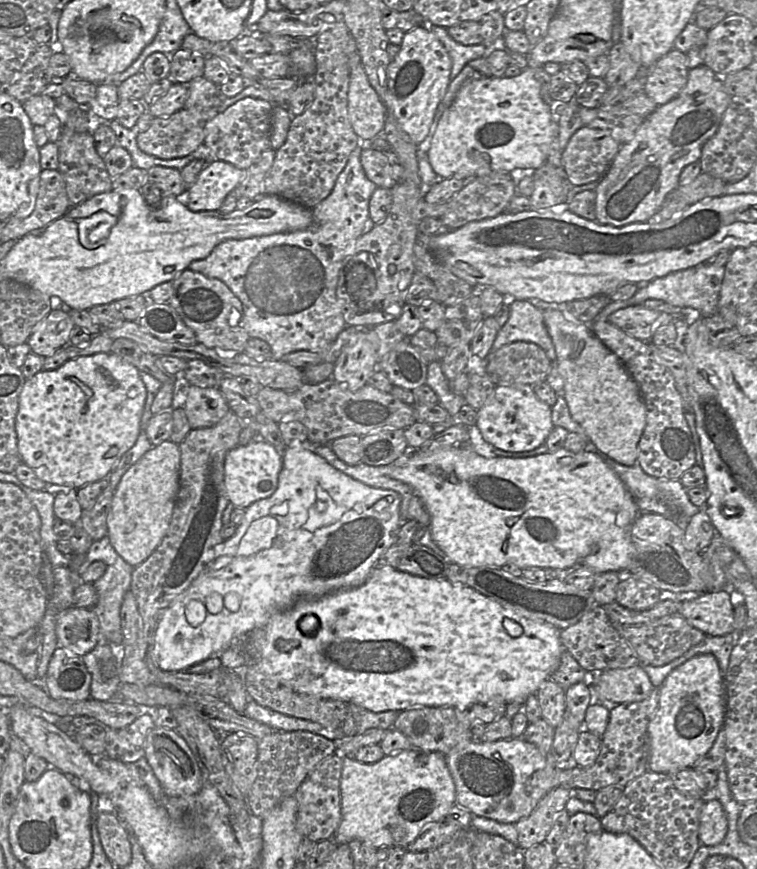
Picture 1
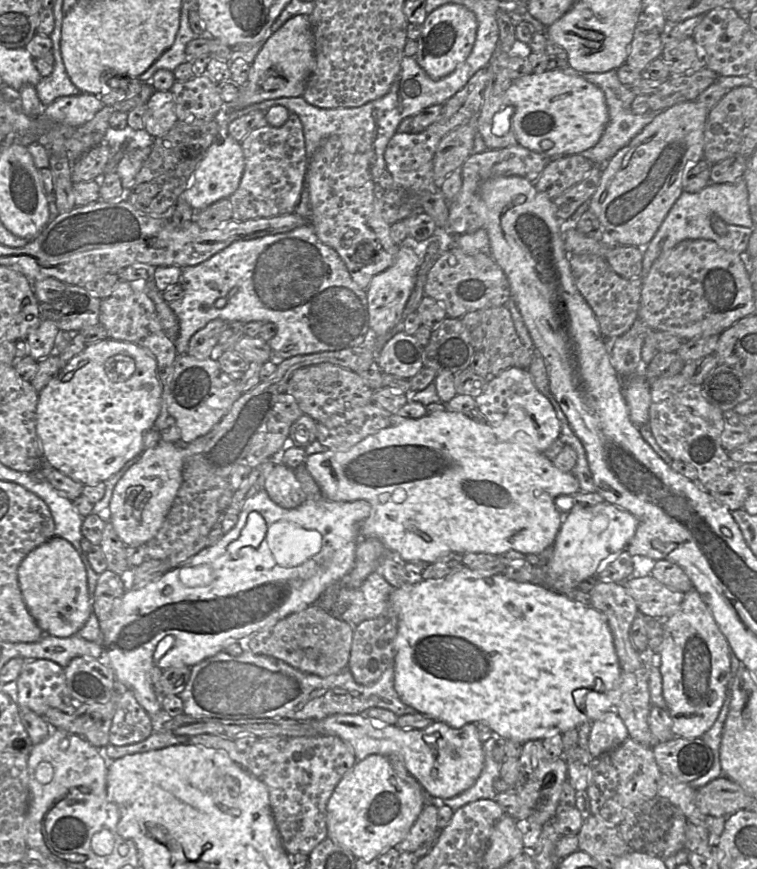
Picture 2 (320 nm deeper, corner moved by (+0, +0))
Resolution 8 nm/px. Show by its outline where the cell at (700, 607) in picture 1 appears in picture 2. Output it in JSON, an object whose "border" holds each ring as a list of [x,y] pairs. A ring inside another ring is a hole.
{"border":[[[651,575],[630,577],[624,582],[627,593],[645,616],[668,618],[680,607],[685,593],[672,590]]]}

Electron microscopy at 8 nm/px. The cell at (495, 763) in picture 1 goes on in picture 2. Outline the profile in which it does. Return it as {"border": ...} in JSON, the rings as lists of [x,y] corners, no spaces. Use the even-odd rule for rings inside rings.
{"border":[[[335,714],[328,717],[325,717],[321,720],[309,720],[309,721],[301,721],[301,722],[310,722],[312,727],[317,731],[318,735],[325,735],[325,736],[336,736],[340,738],[342,741],[348,743],[353,750],[354,756],[357,761],[364,760],[366,757],[370,755],[381,755],[384,757],[394,755],[400,759],[403,763],[407,771],[419,782],[422,789],[424,790],[425,794],[430,797],[434,802],[440,803],[440,801],[452,798],[463,791],[469,789],[478,779],[480,776],[483,766],[484,766],[484,754],[482,749],[482,742],[479,739],[478,730],[474,723],[468,723],[460,728],[452,728],[445,723],[434,721],[432,724],[427,726],[424,729],[402,729],[397,727],[396,725],[387,725],[385,723],[377,723],[371,722],[365,715],[343,715],[343,714]]]}

